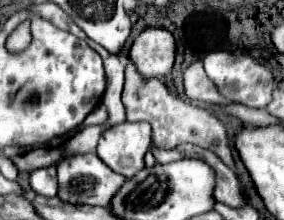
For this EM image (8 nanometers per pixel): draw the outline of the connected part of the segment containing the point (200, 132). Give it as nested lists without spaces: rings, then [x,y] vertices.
[[[130,62],[126,66],[126,84],[124,84],[124,92],[122,92],[122,102],[126,106],[126,120],[128,122],[148,122],[152,126],[152,144],[156,148],[172,150],[172,148],[186,144],[186,142],[196,144],[196,146],[206,148],[206,150],[214,152],[216,156],[220,156],[220,160],[230,170],[236,172],[226,126],[206,108],[186,104],[180,98],[172,96],[160,80],[142,82],[142,78],[138,78],[138,72],[134,70],[134,66],[130,66]]]

